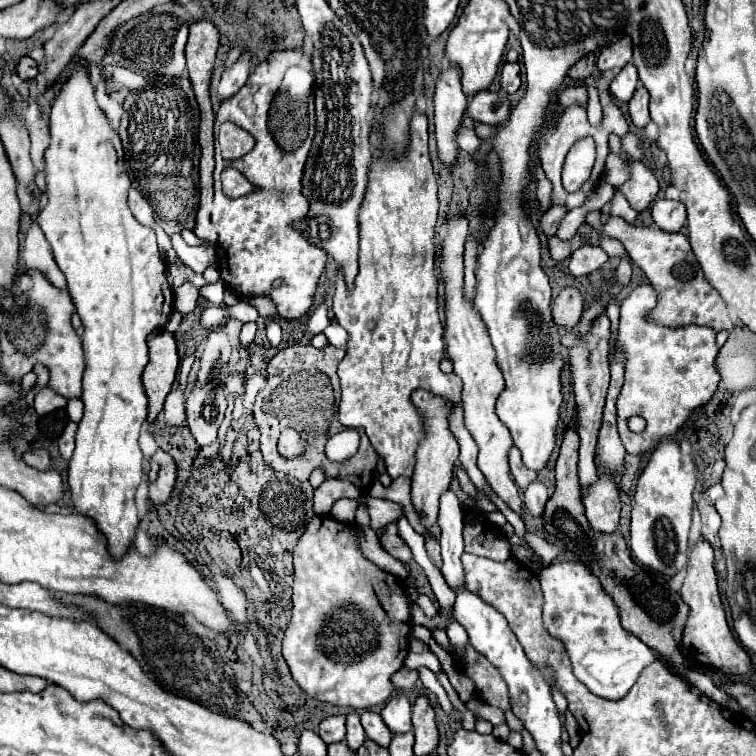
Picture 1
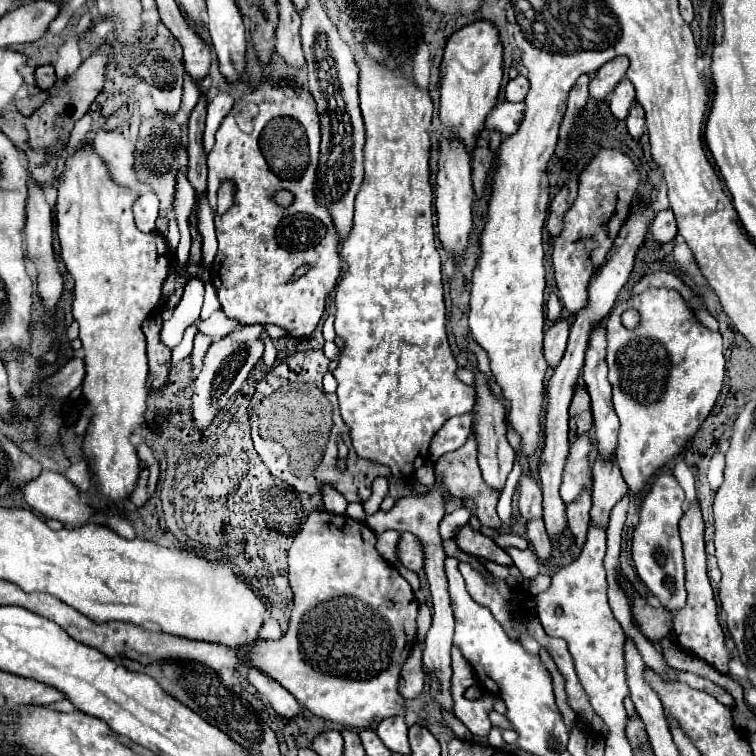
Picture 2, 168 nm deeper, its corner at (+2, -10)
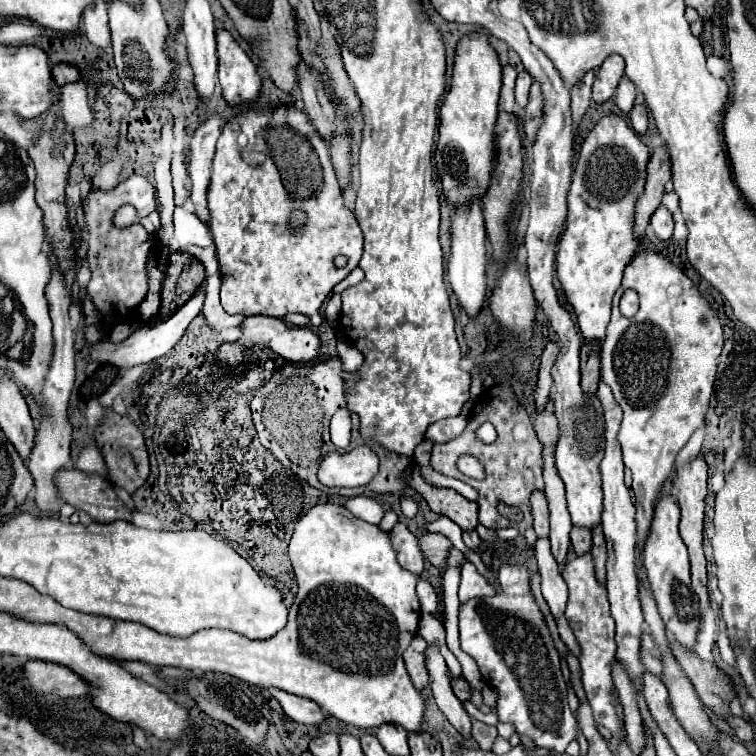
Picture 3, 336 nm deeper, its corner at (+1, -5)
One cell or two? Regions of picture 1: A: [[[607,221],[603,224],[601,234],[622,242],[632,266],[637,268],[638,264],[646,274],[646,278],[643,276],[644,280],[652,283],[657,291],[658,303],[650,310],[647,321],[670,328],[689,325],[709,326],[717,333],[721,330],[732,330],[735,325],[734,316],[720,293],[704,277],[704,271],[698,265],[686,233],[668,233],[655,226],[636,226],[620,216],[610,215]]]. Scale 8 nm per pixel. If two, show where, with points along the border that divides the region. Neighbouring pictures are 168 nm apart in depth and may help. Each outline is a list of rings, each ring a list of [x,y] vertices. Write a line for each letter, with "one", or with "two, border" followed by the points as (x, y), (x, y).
A: one

